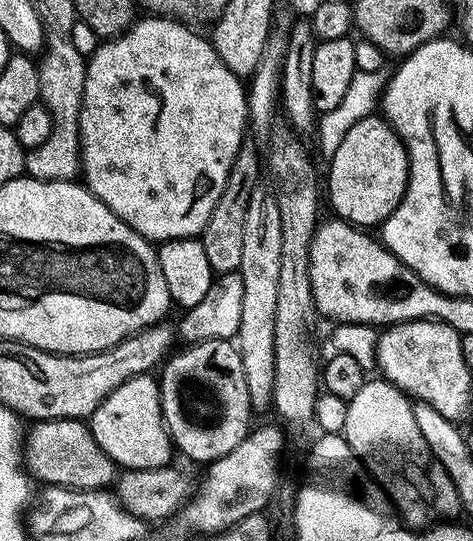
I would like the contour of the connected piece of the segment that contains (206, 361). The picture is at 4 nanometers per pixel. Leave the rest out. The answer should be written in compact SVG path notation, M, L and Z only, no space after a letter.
M203 340L183 350L177 356L169 355L159 369L160 405L175 451L207 466L248 437L248 419L254 411L247 396L242 358L232 340Z

